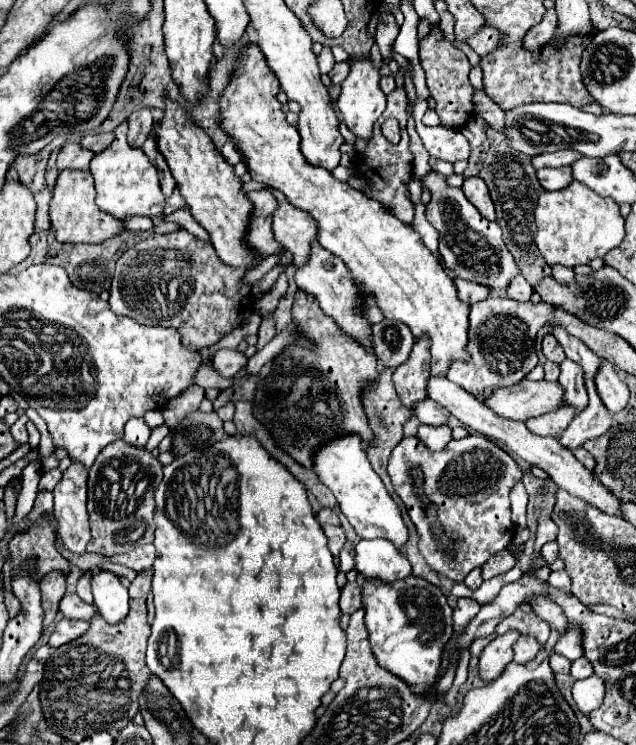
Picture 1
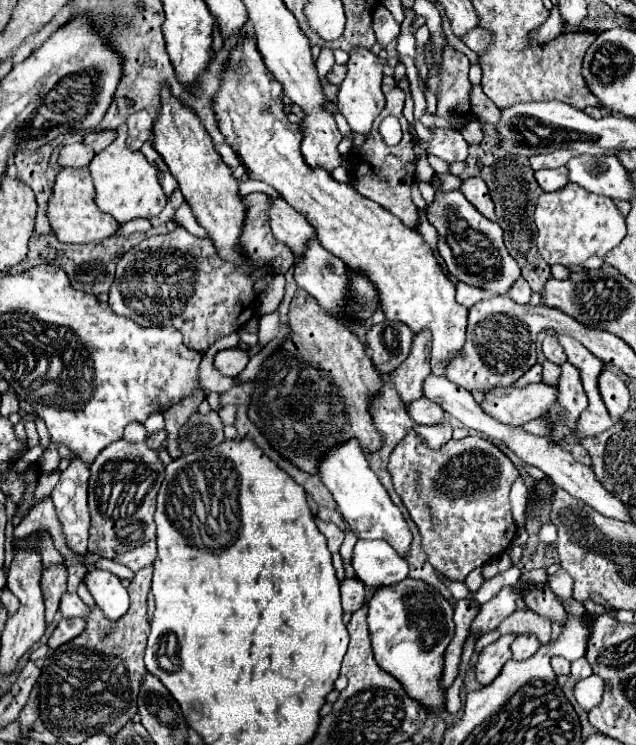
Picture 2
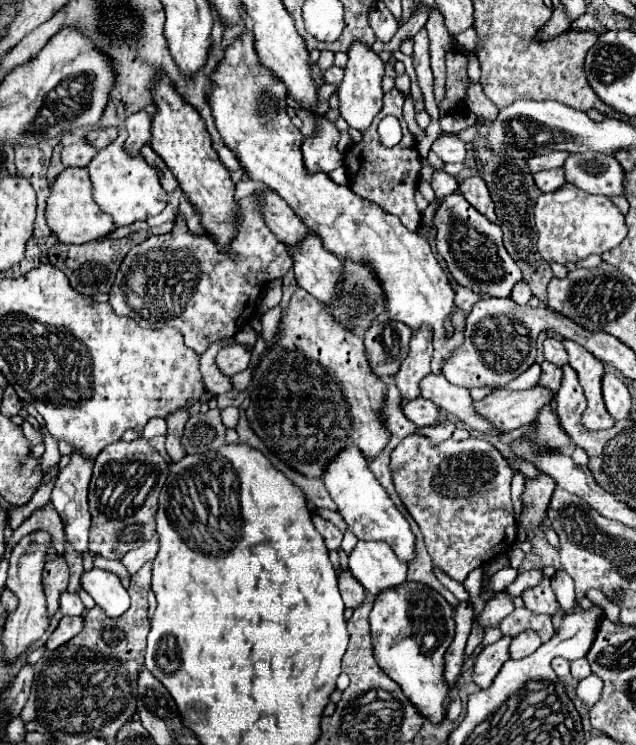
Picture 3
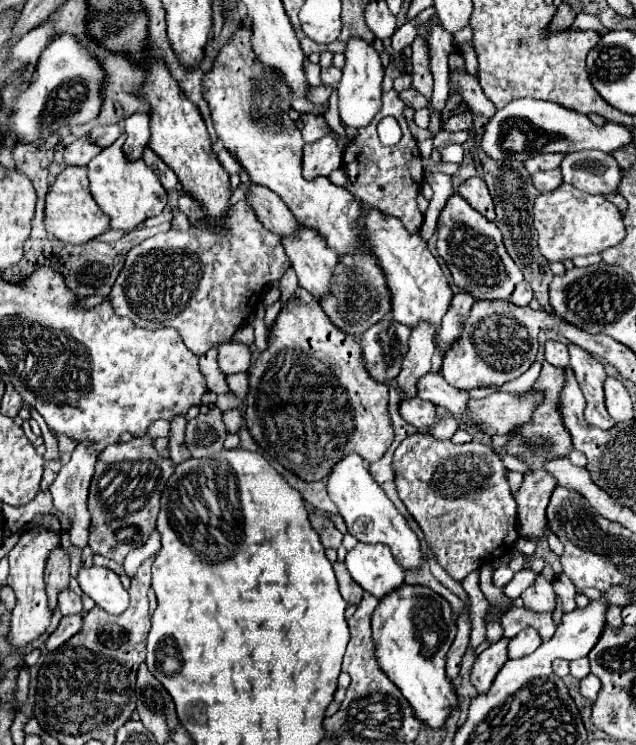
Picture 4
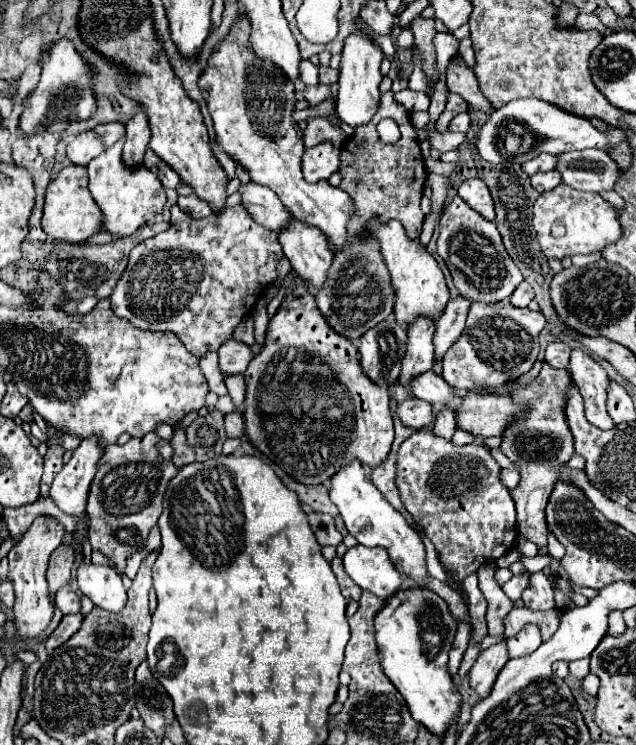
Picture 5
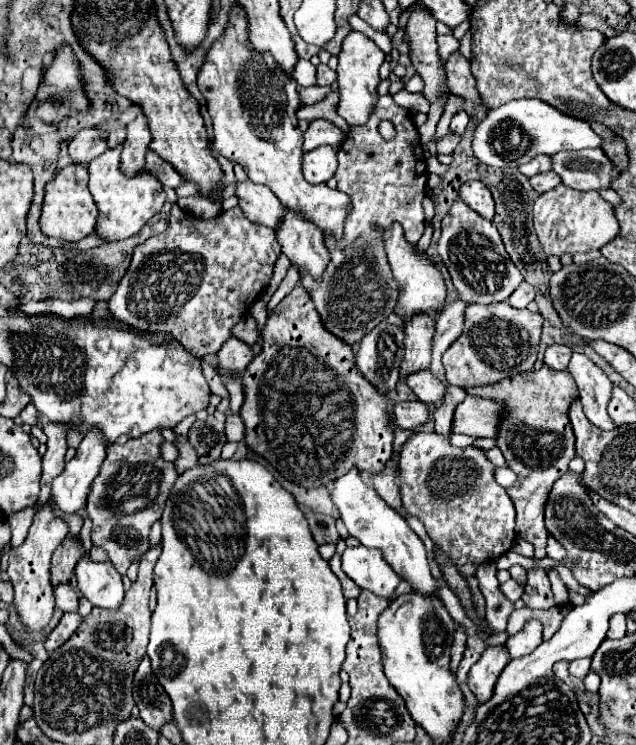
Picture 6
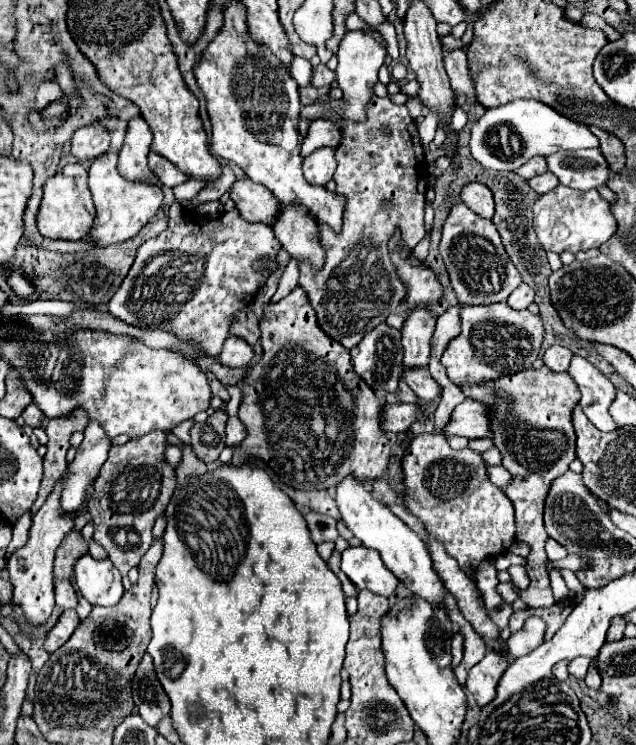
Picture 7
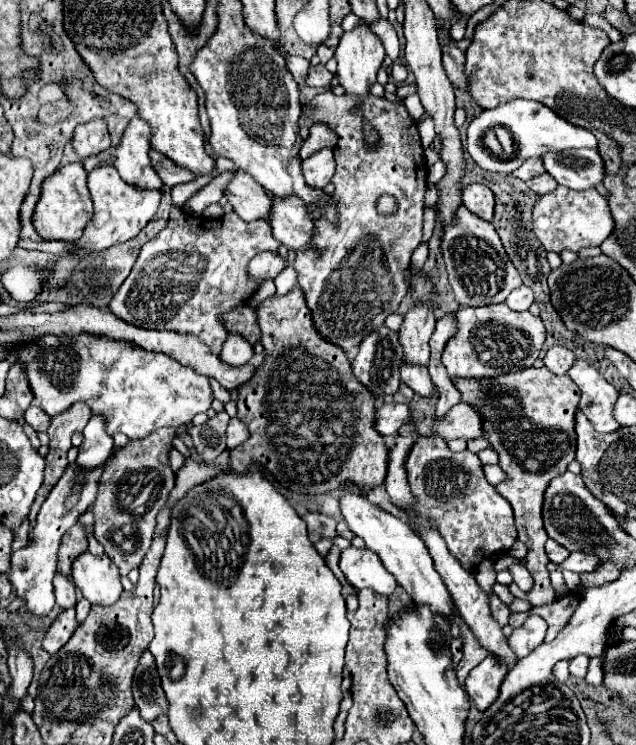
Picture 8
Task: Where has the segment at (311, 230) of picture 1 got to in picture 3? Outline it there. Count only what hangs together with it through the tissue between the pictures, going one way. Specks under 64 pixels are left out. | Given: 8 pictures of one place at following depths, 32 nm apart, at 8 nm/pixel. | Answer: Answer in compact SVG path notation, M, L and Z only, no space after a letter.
M262 192L262 196L264 196L264 218L272 234L288 246L300 244L310 234L310 228L304 224L304 220L278 194Z

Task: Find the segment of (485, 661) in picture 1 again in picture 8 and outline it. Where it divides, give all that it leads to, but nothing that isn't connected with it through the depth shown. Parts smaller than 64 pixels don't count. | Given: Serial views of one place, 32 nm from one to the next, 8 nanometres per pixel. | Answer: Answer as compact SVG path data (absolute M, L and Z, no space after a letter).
M488 654L476 668L470 670L464 682L464 690L474 698L478 710L488 708L488 704L496 700L500 680L504 680L504 672L508 672L506 664L502 664L494 654Z

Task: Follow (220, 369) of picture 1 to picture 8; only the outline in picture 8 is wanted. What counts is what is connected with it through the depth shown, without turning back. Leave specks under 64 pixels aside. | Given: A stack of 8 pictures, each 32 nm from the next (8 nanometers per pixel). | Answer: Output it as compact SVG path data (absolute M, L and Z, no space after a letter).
M228 334L226 342L224 342L224 348L222 348L222 354L220 354L220 360L224 364L242 366L242 364L248 364L252 356L254 356L252 346L242 336Z

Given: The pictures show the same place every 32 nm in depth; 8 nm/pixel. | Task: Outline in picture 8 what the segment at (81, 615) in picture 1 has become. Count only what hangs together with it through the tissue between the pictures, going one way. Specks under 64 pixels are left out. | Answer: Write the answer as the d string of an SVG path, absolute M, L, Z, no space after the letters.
M56 574L54 594L56 594L56 604L60 608L74 608L76 606L76 588L70 578Z

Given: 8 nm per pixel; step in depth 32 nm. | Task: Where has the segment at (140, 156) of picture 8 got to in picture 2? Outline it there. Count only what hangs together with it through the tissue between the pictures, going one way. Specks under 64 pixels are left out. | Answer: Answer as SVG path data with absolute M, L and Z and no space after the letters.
M140 110L140 112L134 112L128 120L128 148L132 150L138 150L146 140L152 138L152 126L154 126L154 120L152 116L146 112L146 110Z

